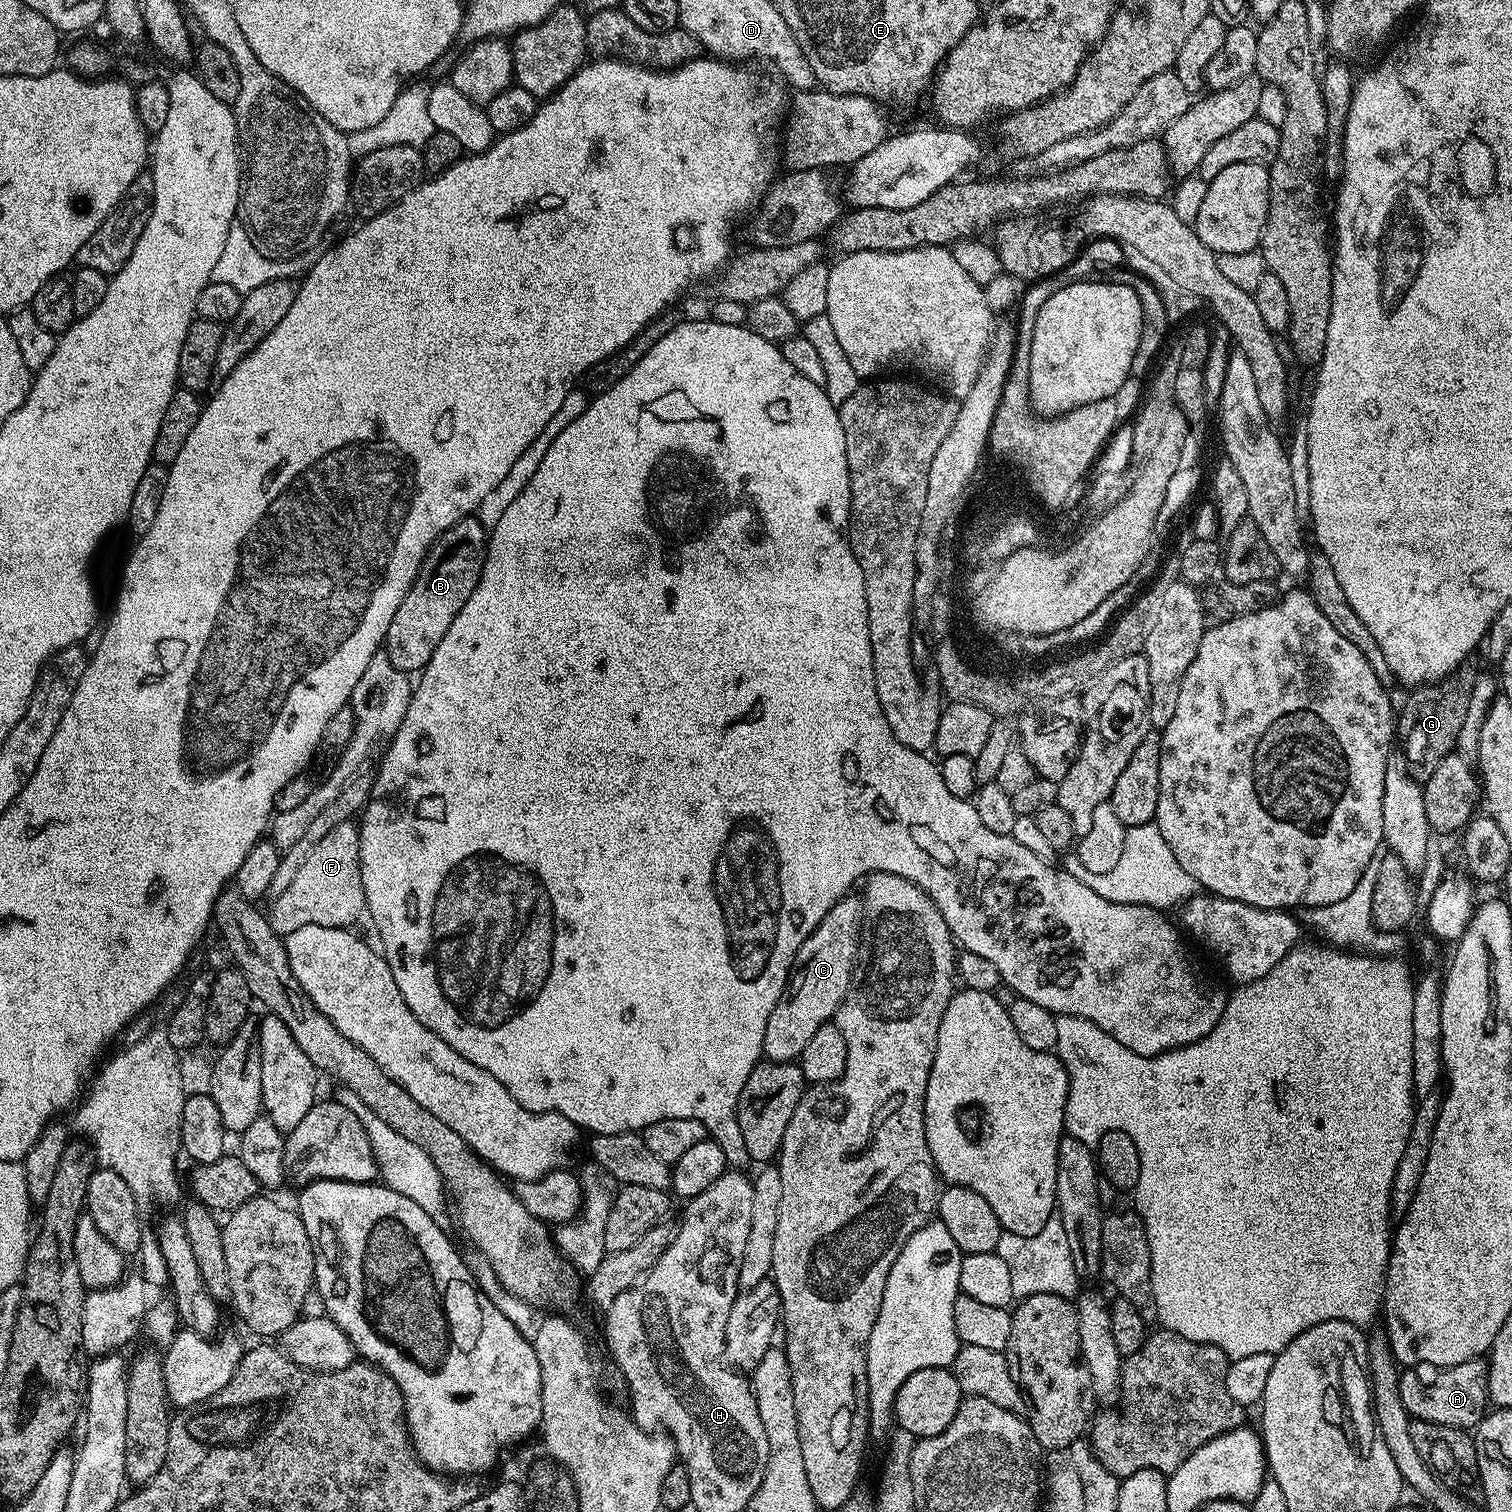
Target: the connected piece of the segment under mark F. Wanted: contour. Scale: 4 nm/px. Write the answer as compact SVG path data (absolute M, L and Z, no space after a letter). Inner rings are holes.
M352 820L342 822L310 850L298 874L271 901L272 909L266 915L272 929L281 938L294 934L301 926L330 926L348 928L366 912L362 870L360 869L360 829Z

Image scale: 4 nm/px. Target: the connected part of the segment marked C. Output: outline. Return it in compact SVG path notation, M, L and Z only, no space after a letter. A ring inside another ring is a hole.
M859 895L843 896L818 922L796 955L796 963L788 978L784 993L778 998L778 1006L766 1022L764 1056L770 1060L795 1061L806 1050L806 1042L818 1031L818 1026L829 1023L840 1008L852 973L858 963L862 943L862 900Z

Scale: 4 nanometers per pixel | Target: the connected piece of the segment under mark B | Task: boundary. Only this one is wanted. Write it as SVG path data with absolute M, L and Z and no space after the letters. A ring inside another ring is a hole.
M472 514L454 522L454 526L435 540L425 554L406 598L402 598L402 606L398 606L382 645L388 660L394 662L398 670L416 674L430 662L434 650L438 650L438 642L442 642L446 630L450 630L450 622L454 622L458 610L466 606L466 598L474 594L487 553L486 529Z

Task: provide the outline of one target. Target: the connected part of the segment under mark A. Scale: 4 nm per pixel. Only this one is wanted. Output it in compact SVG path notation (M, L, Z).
M1483 1359L1467 1360L1453 1368L1445 1368L1433 1384L1423 1384L1416 1370L1404 1370L1400 1375L1402 1406L1412 1420L1445 1424L1451 1428L1475 1429L1486 1415L1488 1397L1488 1364Z

